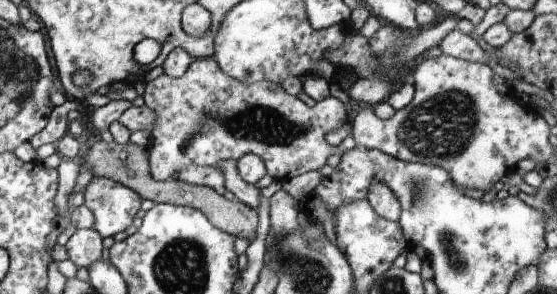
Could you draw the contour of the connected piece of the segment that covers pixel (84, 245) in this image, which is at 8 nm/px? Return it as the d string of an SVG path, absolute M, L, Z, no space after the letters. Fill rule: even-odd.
M76 228L66 243L69 259L78 267L88 269L91 264L102 259L103 240L95 228Z

